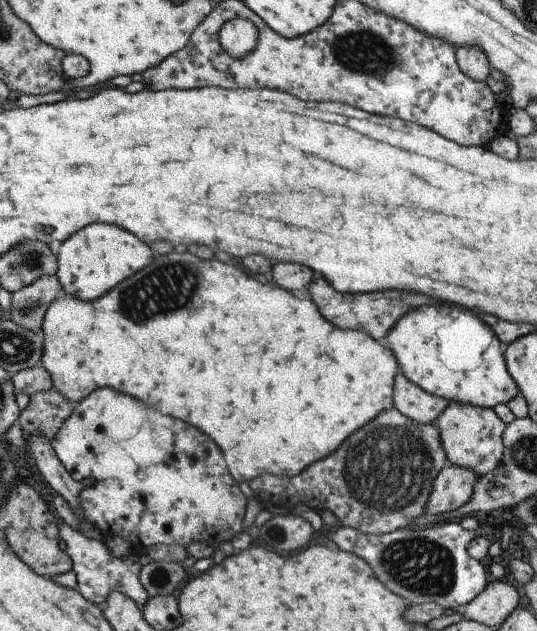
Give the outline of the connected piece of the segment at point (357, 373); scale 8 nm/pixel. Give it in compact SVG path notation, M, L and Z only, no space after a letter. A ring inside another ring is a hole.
M174 252L168 256L156 258L150 266L146 266L144 270L132 274L127 280L122 280L118 286L108 290L108 296L102 296L94 301L78 300L76 296L64 290L64 284L60 285L62 286L60 294L44 314L41 330L44 340L43 354L39 361L40 366L51 374L55 390L58 390L62 396L66 396L72 404L76 404L104 386L110 386L116 390L120 388L120 392L142 400L144 404L158 410L160 414L164 416L168 414L192 424L194 428L202 430L218 444L228 464L230 475L238 484L249 484L252 478L266 472L280 478L296 476L312 462L332 454L352 432L356 432L356 428L362 428L378 414L388 412L388 408L394 407L394 378L401 371L392 350L380 346L376 340L360 330L340 330L332 326L320 316L316 304L312 304L310 300L300 300L294 294L272 284L260 284L258 280L254 280L252 276L248 276L246 272L230 264L222 264L218 260L206 262L192 254Z

